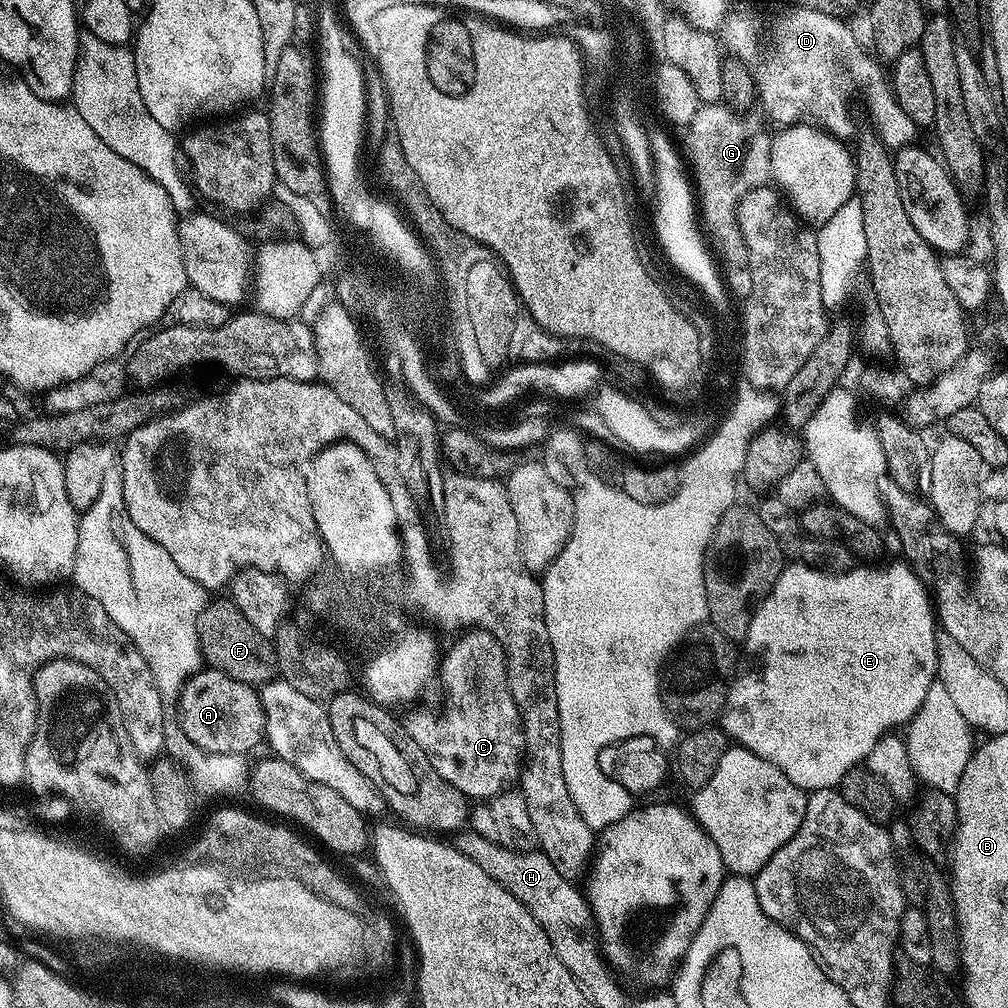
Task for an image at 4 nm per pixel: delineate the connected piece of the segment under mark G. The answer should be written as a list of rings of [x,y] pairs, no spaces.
[[[723,102],[701,104],[686,126],[685,132],[688,133],[684,136],[684,146],[682,144],[686,164],[694,181],[694,196],[698,201],[698,216],[703,231],[722,265],[724,283],[729,293],[736,298],[748,297],[752,289],[750,258],[746,250],[746,238],[742,238],[742,230],[738,226],[736,207],[750,189],[767,185],[772,174],[772,136],[751,128],[744,120]]]

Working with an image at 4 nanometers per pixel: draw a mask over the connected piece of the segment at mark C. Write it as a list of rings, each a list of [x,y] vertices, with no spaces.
[[[479,630],[465,631],[460,638],[445,656],[443,653],[438,664],[438,684],[440,680],[444,687],[444,705],[440,713],[437,716],[412,716],[406,720],[406,727],[414,742],[418,742],[418,746],[422,746],[424,753],[430,757],[433,768],[443,780],[473,801],[487,802],[505,791],[511,780],[513,783],[519,777],[526,756],[524,729],[508,685],[508,663],[498,638]]]

